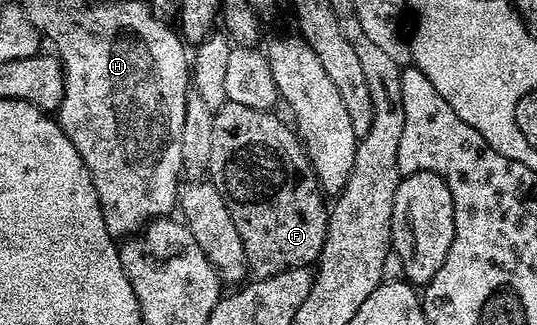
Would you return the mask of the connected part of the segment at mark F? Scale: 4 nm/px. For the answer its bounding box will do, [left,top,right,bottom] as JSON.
[206,102,330,278]

